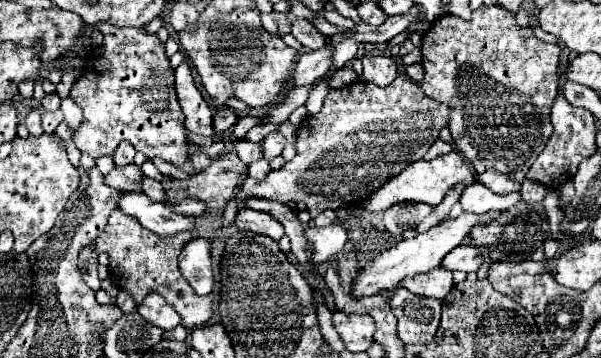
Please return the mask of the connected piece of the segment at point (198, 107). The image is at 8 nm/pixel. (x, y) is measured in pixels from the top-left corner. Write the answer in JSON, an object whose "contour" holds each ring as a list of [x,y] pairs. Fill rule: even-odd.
{"contour":[[[182,62],[176,70],[176,94],[178,94],[178,104],[186,116],[184,126],[188,132],[194,132],[198,136],[214,138],[214,122],[212,122],[212,110],[204,102],[202,94],[198,92],[194,78],[190,74],[190,66]]]}

